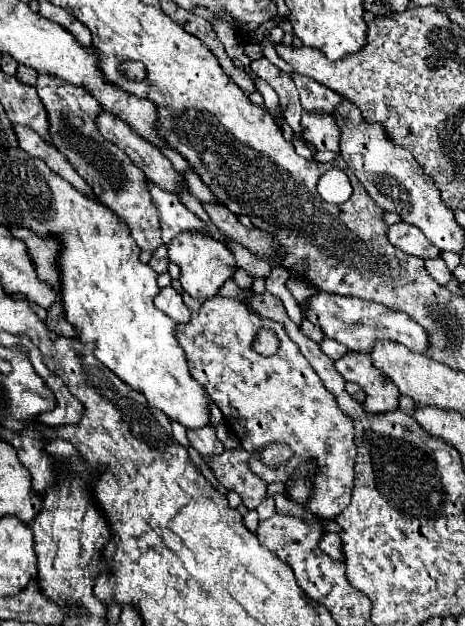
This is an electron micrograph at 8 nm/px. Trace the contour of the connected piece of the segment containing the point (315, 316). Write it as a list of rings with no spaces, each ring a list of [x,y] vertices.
[[[317,292],[311,300],[307,300],[307,318],[313,324],[319,324],[327,338],[333,338],[341,344],[345,344],[353,352],[365,352],[369,354],[379,340],[387,342],[399,342],[407,346],[411,352],[425,354],[429,346],[429,334],[421,330],[421,326],[407,314],[389,310],[387,306],[381,306],[377,302],[353,298],[353,296],[339,296],[329,292]]]

